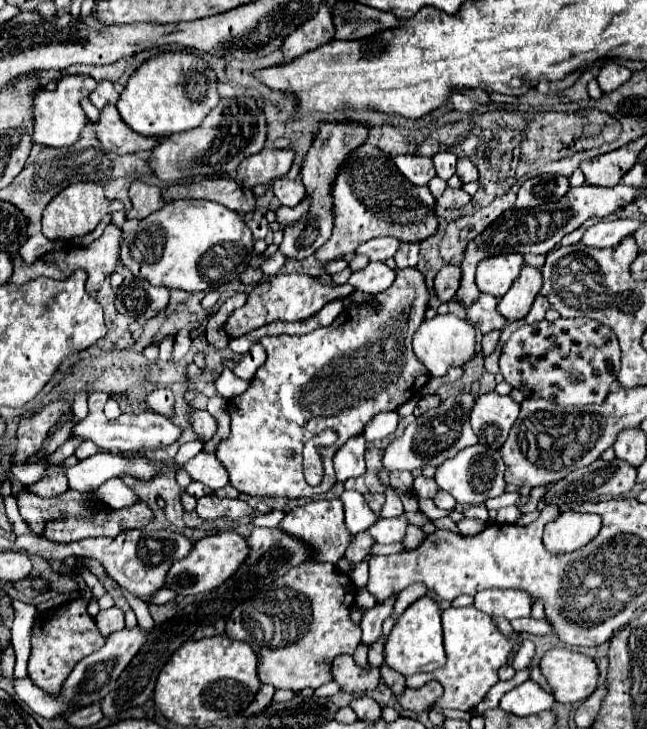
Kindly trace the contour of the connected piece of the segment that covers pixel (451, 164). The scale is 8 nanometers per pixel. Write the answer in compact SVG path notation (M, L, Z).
M438 153L438 155L434 155L432 157L432 161L434 161L434 167L436 167L436 175L440 177L440 179L450 179L454 173L456 173L456 161L458 161L458 157L454 155L454 153Z

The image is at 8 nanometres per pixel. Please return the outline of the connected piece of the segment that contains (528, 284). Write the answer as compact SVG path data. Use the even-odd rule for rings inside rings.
M524 265L520 277L514 281L514 285L508 289L508 293L500 299L498 313L508 321L524 319L526 313L530 311L534 297L540 291L540 287L542 287L540 269Z

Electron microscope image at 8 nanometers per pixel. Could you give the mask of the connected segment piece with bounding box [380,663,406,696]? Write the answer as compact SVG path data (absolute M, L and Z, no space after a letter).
M386 663L380 666L381 678L392 690L395 696L400 695L406 688L406 680L403 675L390 669Z

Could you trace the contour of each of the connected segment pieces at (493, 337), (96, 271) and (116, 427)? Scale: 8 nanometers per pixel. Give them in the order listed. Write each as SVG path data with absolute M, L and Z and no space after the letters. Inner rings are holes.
M490 331L488 335L484 335L484 339L482 339L482 353L484 353L484 357L488 357L496 349L498 339L500 339L500 331Z
M110 223L110 225L104 229L102 237L98 237L92 245L86 245L86 247L76 247L76 249L70 247L70 249L52 251L52 253L42 255L42 257L36 259L34 263L26 263L26 261L22 261L22 257L20 257L18 253L14 253L14 255L10 255L12 261L14 261L14 273L10 275L10 281L8 281L8 283L12 283L12 285L22 285L22 283L26 283L26 281L32 281L32 279L40 277L40 275L50 277L50 279L66 279L66 277L72 275L74 269L84 269L84 271L88 273L86 291L88 291L90 295L94 295L94 293L102 287L104 279L116 269L118 255L120 255L120 239L122 239L122 231L120 231L116 225Z
M94 392L88 397L88 415L84 421L74 425L72 437L80 437L84 441L94 441L98 447L112 451L112 453L138 451L138 449L158 449L158 447L168 447L170 443L178 441L180 429L156 413L138 413L138 415L124 413L114 421L106 419L102 410L106 402L110 400L110 396L111 394L107 392Z

